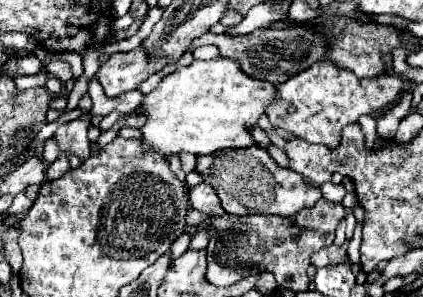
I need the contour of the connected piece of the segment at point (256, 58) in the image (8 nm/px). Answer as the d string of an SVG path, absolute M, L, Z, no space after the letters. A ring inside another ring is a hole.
M284 28L282 34L278 34L278 30L258 30L246 36L216 36L212 32L206 32L204 36L196 38L188 50L194 52L200 46L216 46L220 50L220 56L236 60L246 76L266 80L270 84L286 82L290 76L310 68L314 62L320 62L326 54L326 40L316 32L304 28Z

